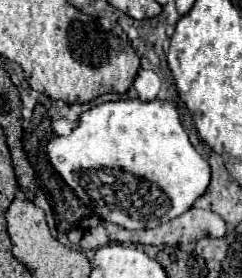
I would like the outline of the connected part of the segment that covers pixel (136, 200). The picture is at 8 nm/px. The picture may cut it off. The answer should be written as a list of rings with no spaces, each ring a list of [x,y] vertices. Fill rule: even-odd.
[[[140,99],[100,103],[78,117],[78,125],[70,135],[50,137],[46,153],[52,167],[76,193],[80,203],[88,205],[88,209],[104,221],[124,229],[152,229],[182,215],[210,185],[208,161],[192,147],[174,105],[162,99],[146,103]]]

